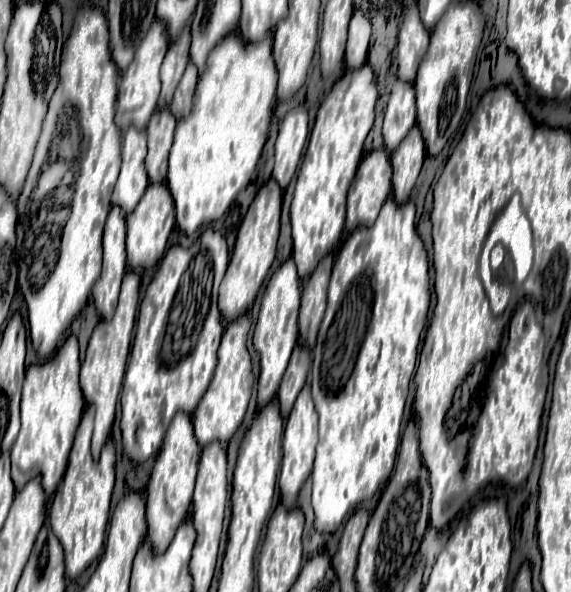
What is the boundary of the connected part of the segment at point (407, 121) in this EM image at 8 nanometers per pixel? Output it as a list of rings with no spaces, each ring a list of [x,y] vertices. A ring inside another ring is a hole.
[[[395,81],[385,107],[383,137],[385,149],[393,153],[409,129],[415,125],[415,89],[413,83]]]

